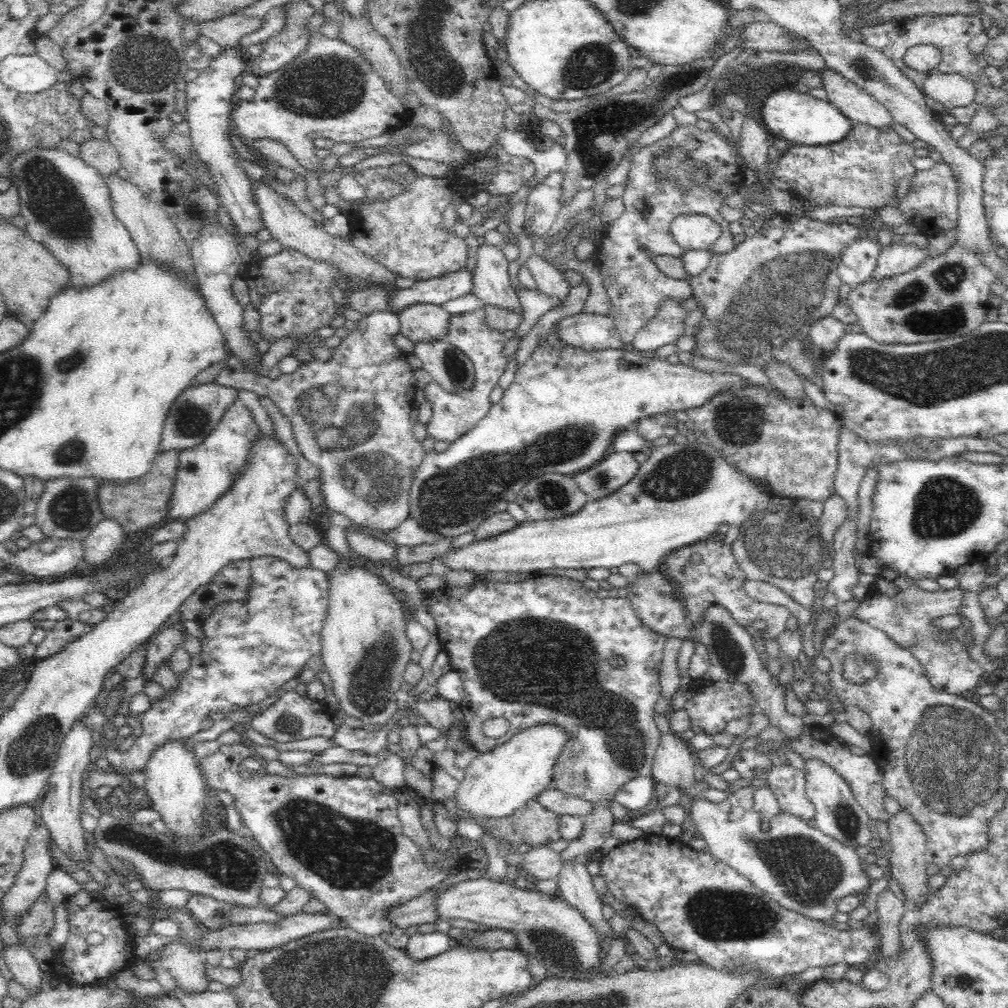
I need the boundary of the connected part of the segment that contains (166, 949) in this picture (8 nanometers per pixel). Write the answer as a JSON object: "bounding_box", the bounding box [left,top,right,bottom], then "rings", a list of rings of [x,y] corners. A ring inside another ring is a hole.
{"bounding_box":[160,940,209,991],"rings":[[[184,940],[167,943],[161,948],[160,966],[174,977],[184,991],[206,991],[209,980],[203,960]]]}

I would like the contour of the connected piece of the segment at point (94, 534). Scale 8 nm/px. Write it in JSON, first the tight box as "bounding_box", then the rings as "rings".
{"bounding_box":[82,517,126,573],"rings":[[[104,517],[83,540],[82,558],[88,562],[84,573],[93,573],[96,569],[102,569],[104,563],[124,541],[126,533],[120,527],[118,521]]]}

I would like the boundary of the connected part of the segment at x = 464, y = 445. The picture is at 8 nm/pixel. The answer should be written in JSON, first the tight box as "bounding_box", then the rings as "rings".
{"bounding_box":[408,344,750,537],"rings":[[[544,344],[544,346],[537,346],[537,350],[531,355],[531,358],[520,365],[515,372],[513,382],[504,390],[503,397],[498,403],[490,407],[488,414],[481,418],[467,433],[464,433],[460,438],[451,442],[444,452],[430,451],[424,456],[424,460],[420,462],[420,466],[414,470],[412,474],[411,490],[409,493],[409,515],[408,518],[414,520],[426,530],[441,534],[446,537],[454,537],[465,532],[473,531],[477,526],[482,524],[483,520],[490,518],[497,512],[507,510],[507,506],[515,501],[520,494],[522,488],[530,482],[534,477],[539,477],[545,472],[558,472],[560,474],[573,475],[583,469],[587,469],[604,458],[606,452],[611,452],[611,442],[613,436],[622,429],[632,429],[638,424],[641,418],[648,418],[657,414],[664,414],[668,411],[687,411],[688,409],[702,406],[705,402],[711,400],[712,395],[725,391],[726,389],[739,389],[743,386],[750,385],[750,382],[744,380],[739,374],[722,374],[721,372],[704,372],[698,370],[689,364],[670,364],[665,359],[660,358],[644,358],[640,354],[627,352],[624,349],[608,348],[607,350],[592,350],[586,351],[582,348],[574,348],[572,346],[564,345],[560,348],[551,348]]]}

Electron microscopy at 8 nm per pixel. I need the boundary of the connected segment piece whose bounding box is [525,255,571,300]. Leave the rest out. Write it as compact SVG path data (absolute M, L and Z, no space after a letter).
M537 255L530 256L525 264L532 273L536 287L540 289L540 292L562 300L568 296L571 287L556 267L552 267Z

